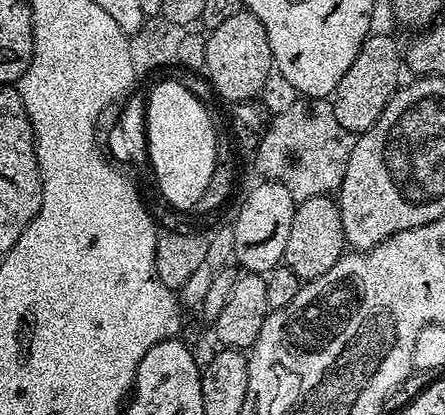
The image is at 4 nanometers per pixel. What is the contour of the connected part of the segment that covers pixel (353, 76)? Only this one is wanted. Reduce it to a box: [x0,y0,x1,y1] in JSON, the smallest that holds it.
[331,33,403,136]

